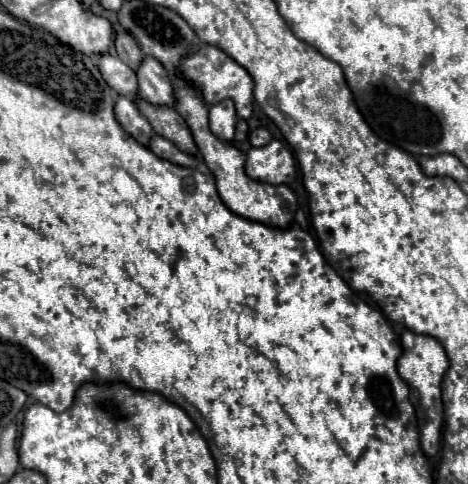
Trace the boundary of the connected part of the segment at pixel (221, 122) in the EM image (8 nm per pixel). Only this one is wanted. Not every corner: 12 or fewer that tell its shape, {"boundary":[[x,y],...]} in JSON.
{"boundary":[[232,100],[210,108],[210,130],[222,142],[234,138]]}

